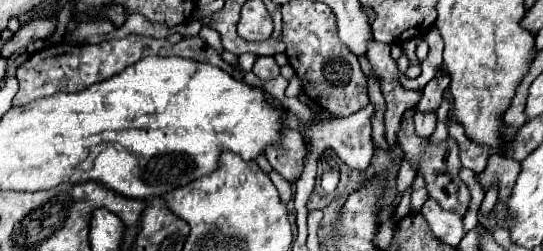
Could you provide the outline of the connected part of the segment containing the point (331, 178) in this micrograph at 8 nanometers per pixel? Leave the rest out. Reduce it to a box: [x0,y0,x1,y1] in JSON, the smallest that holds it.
[322,169,340,193]

